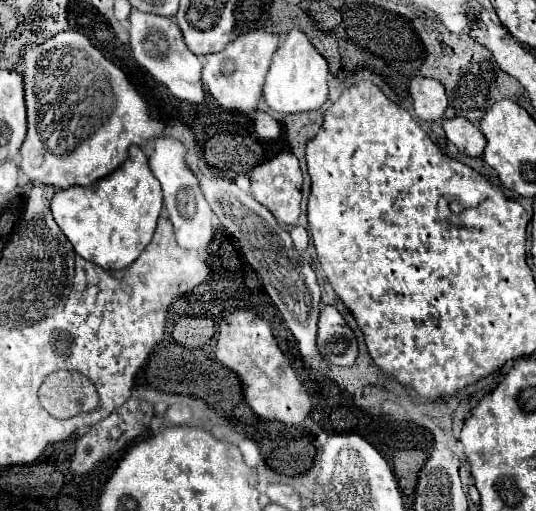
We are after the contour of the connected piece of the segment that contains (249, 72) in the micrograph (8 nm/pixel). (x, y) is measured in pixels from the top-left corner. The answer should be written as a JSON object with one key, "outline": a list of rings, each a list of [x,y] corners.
{"outline":[[[250,31],[246,35],[236,37],[226,45],[220,53],[204,55],[204,69],[202,69],[202,83],[206,85],[208,93],[216,99],[216,103],[226,111],[242,111],[252,113],[262,97],[264,77],[270,67],[270,59],[278,49],[278,35],[266,31]]]}

